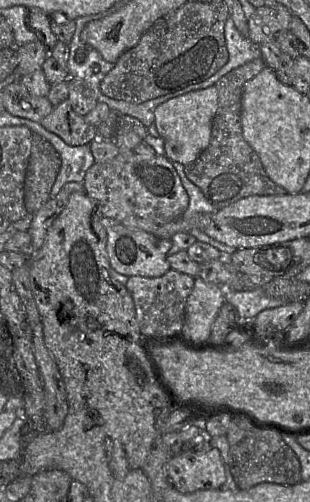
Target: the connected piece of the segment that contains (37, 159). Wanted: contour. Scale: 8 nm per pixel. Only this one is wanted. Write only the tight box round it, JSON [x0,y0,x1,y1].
[24,133,61,214]

